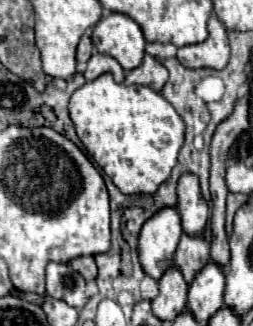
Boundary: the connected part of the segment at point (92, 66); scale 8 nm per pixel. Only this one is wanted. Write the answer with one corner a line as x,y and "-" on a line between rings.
94,53
90,57
90,61
88,61
88,67
84,71
84,77
86,77
86,81
92,81
92,79
100,77
102,73
112,73
116,83
122,83
124,81
124,69
120,67
120,63
114,57
102,55
102,53

